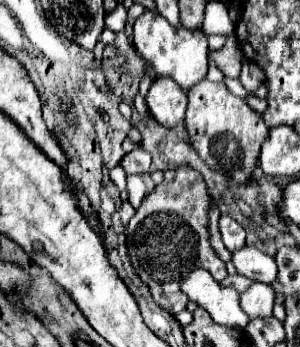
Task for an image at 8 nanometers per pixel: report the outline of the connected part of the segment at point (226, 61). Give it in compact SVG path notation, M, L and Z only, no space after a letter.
M230 36L226 40L226 46L222 48L222 54L220 52L210 52L210 58L216 60L218 68L224 74L238 78L240 68L242 68L242 50L240 50L240 44L238 44L236 36Z

